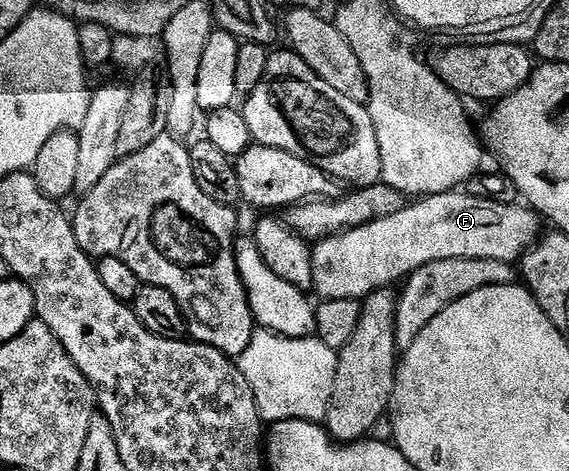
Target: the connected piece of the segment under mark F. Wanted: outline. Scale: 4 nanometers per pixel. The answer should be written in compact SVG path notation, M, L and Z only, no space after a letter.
M467 191L435 193L432 197L413 200L398 215L366 223L362 227L333 233L330 237L317 240L312 251L312 288L317 298L354 299L360 301L370 294L403 282L418 267L426 263L438 263L440 259L498 259L516 263L542 236L542 218L535 209L517 203L490 203L486 199L474 199Z

